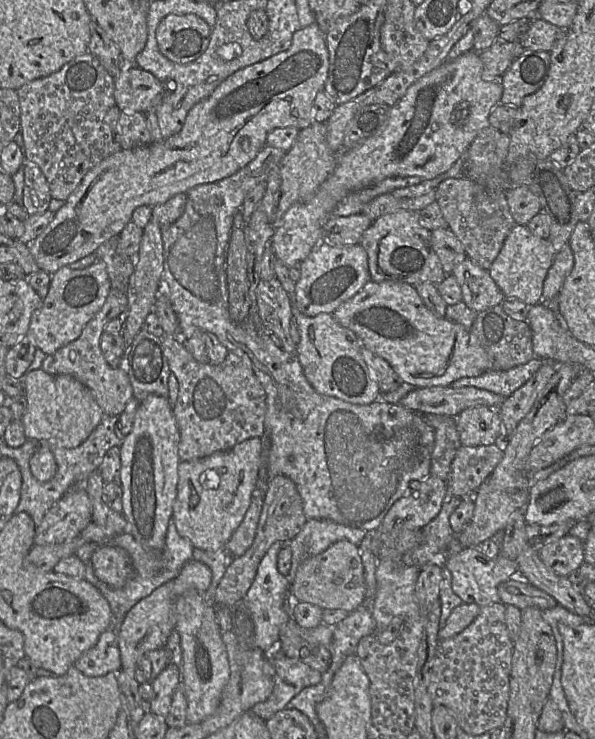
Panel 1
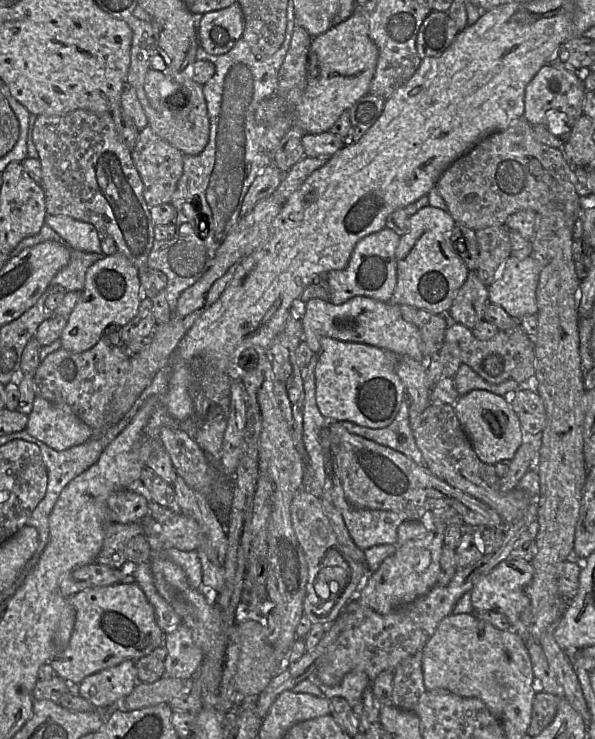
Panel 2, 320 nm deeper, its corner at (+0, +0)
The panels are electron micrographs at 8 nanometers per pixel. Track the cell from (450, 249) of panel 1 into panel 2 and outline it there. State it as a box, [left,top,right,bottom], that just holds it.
[447,271,488,330]

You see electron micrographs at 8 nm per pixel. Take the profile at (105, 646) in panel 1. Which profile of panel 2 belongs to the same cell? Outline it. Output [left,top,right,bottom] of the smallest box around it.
[77,659,138,709]

